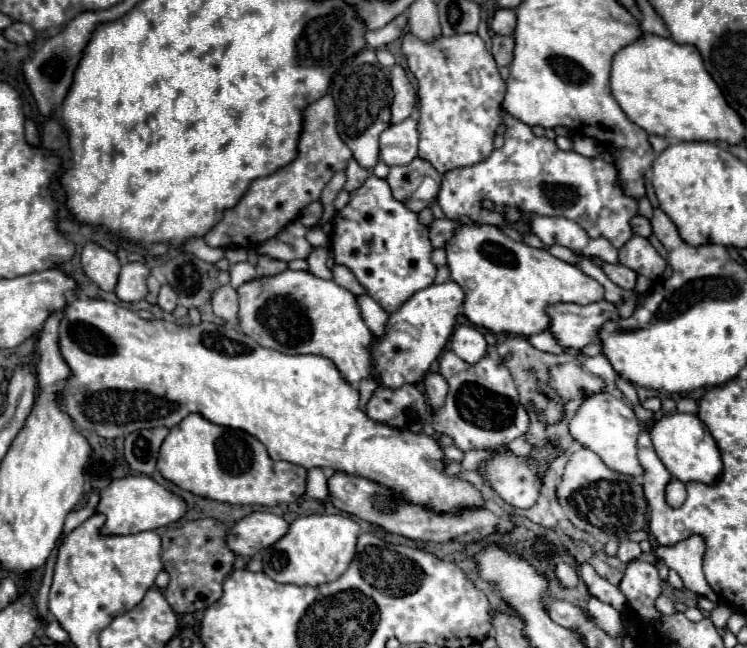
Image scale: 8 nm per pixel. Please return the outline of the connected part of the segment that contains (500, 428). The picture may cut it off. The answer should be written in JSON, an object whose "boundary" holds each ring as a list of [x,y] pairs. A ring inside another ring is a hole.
{"boundary":[[[446,351],[440,357],[438,371],[446,377],[450,389],[444,405],[432,413],[432,423],[438,433],[450,435],[458,449],[498,449],[528,431],[528,415],[524,407],[520,407],[512,375],[500,363],[500,359],[486,355],[470,365],[462,361],[454,351]]]}

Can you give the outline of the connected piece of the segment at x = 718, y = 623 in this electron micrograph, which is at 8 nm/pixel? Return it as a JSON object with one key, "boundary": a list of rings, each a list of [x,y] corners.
{"boundary":[[[718,605],[716,609],[710,612],[710,619],[716,628],[724,628],[727,624],[726,621],[726,606]]]}

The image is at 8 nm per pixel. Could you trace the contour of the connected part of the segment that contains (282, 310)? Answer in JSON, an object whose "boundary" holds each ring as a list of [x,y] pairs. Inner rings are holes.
{"boundary":[[[286,269],[278,275],[254,277],[254,279],[246,281],[244,285],[238,287],[238,297],[240,297],[238,329],[242,333],[246,333],[248,337],[256,339],[256,343],[260,343],[262,347],[276,349],[280,353],[292,353],[292,355],[294,353],[322,355],[322,357],[334,361],[338,371],[352,385],[370,377],[370,373],[372,373],[372,351],[370,351],[370,347],[372,347],[374,335],[366,327],[366,323],[360,315],[360,307],[358,307],[356,297],[348,289],[336,285],[332,279],[326,281],[326,279],[312,275],[310,271]]]}

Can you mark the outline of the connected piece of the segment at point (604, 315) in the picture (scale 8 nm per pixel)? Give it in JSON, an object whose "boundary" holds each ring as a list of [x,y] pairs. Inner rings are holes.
{"boundary":[[[604,301],[588,307],[558,303],[548,309],[548,315],[552,315],[550,333],[560,341],[560,345],[568,349],[582,349],[596,341],[602,325],[612,319],[614,307],[606,307]]]}

